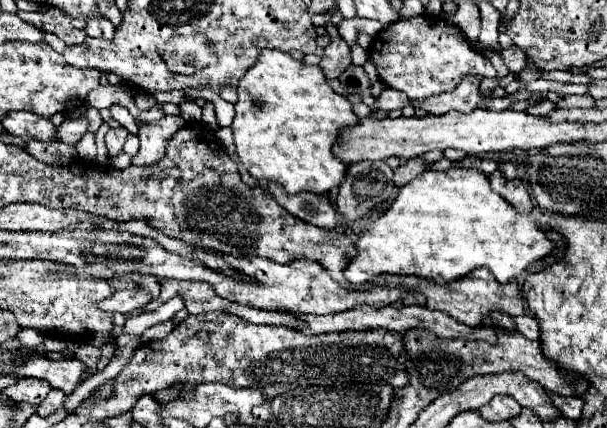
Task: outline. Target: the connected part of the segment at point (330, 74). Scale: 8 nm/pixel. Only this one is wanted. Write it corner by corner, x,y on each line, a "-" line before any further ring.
327,22
325,30
327,30
331,42
325,48
325,54
321,56
319,66
327,78
337,78
351,64
351,52
349,52
349,46
343,42
343,38
339,38
335,24

